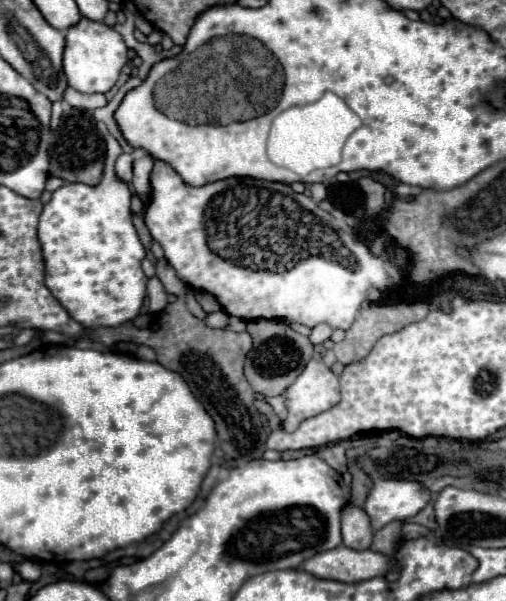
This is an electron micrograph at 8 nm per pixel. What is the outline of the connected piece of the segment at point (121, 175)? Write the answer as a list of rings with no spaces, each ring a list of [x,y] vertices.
[[[129,153],[119,155],[119,159],[115,163],[115,175],[117,175],[117,179],[121,179],[125,183],[131,181],[131,163],[133,163],[133,157]]]

